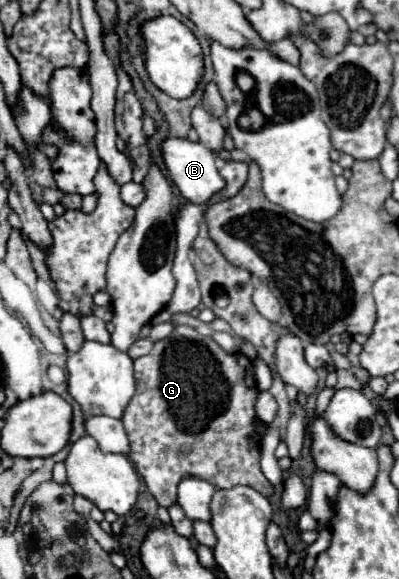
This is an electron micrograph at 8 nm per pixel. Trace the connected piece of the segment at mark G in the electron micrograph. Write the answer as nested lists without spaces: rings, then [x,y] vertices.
[[[175,326],[173,334],[165,340],[159,340],[153,344],[153,350],[147,354],[147,356],[141,356],[137,358],[135,362],[135,378],[139,380],[137,384],[137,394],[133,396],[133,402],[129,402],[129,406],[125,408],[125,414],[123,414],[123,424],[125,424],[125,430],[127,430],[127,436],[129,436],[129,442],[131,442],[131,454],[129,458],[135,462],[135,468],[137,472],[143,476],[149,492],[155,496],[155,500],[169,508],[175,500],[177,500],[177,484],[183,476],[197,476],[197,478],[203,478],[207,482],[211,482],[213,486],[217,488],[231,488],[231,484],[247,484],[251,488],[255,488],[257,492],[261,492],[263,496],[271,496],[273,492],[273,486],[269,484],[269,480],[263,476],[261,472],[261,466],[259,466],[259,450],[255,450],[249,442],[249,436],[253,434],[253,420],[255,420],[255,400],[257,400],[257,386],[255,386],[255,378],[253,378],[253,362],[241,354],[227,354],[219,348],[219,344],[211,338],[211,336],[203,336],[199,334],[197,330],[189,328],[189,326]]]

